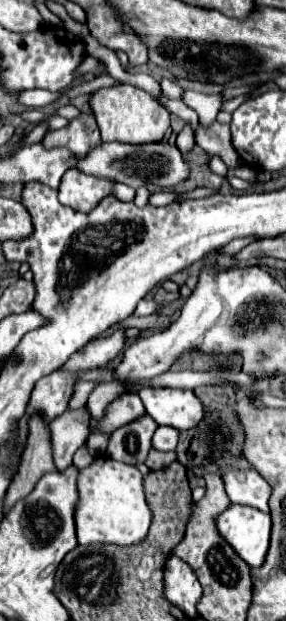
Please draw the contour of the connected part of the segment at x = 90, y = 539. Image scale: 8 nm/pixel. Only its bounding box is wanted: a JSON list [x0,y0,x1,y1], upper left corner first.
[75,455,151,545]

